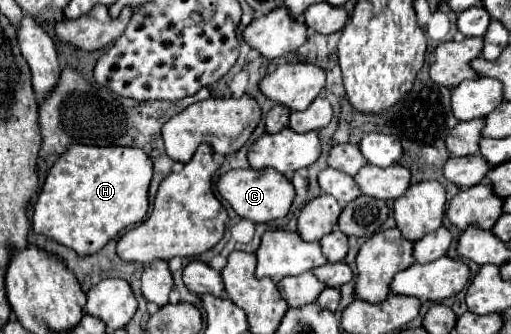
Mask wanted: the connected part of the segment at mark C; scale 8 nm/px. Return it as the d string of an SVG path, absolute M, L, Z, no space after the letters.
M234 169L218 177L216 181L218 193L232 205L232 209L254 223L268 223L272 219L282 219L288 215L290 205L294 201L294 187L292 183L274 169Z

